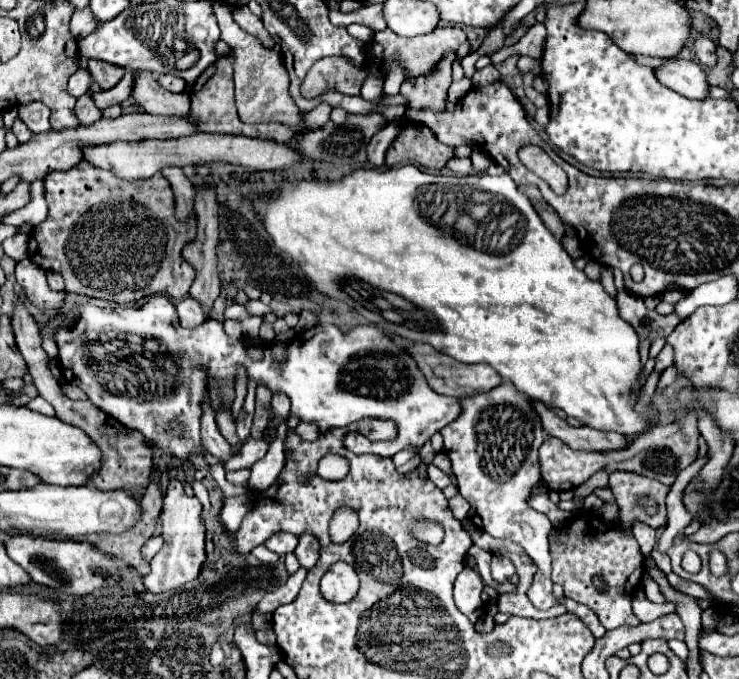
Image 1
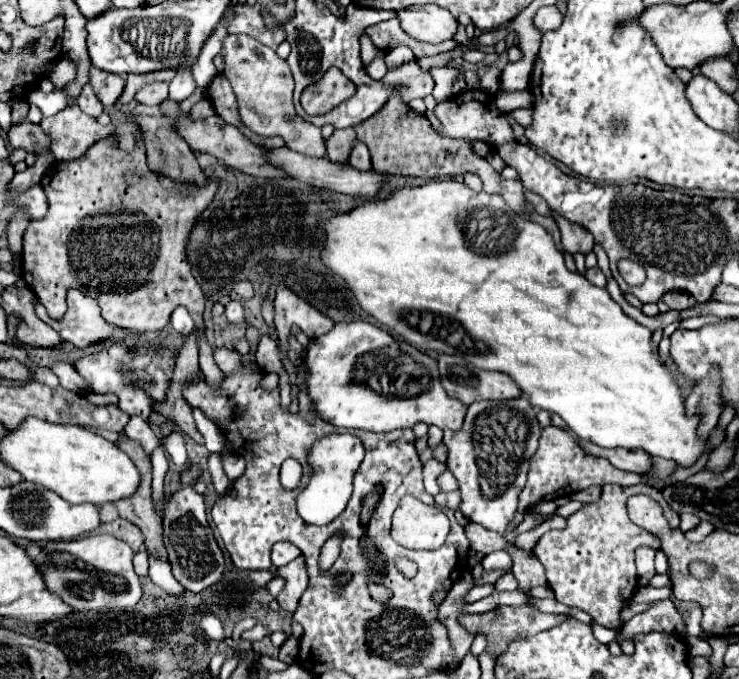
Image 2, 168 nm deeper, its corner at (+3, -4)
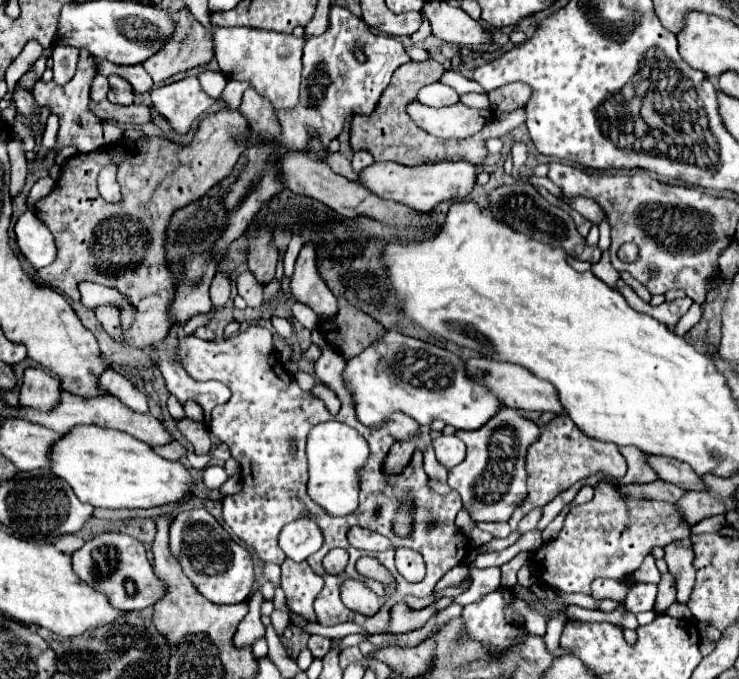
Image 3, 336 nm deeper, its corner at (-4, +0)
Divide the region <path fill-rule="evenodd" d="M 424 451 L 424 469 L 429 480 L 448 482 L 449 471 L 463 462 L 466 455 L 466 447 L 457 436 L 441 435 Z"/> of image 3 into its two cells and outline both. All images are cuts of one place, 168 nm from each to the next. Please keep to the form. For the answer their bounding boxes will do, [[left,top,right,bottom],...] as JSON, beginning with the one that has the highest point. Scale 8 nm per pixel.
[[431,434,465,471],[424,445,448,482]]

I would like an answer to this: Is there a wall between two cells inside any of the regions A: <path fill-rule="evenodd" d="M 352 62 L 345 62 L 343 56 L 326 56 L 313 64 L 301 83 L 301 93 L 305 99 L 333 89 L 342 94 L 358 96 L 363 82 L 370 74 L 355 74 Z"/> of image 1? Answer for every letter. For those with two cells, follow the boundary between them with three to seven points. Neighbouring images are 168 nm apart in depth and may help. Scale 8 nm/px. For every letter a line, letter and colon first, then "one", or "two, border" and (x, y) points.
A: one

